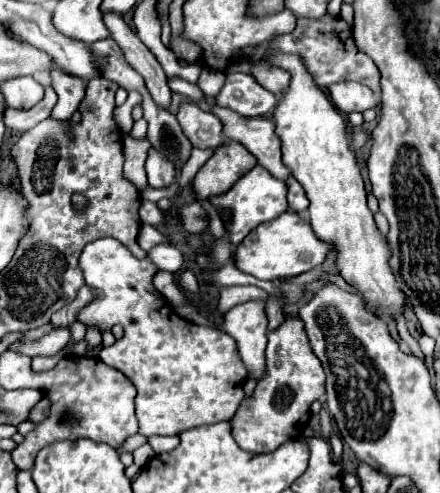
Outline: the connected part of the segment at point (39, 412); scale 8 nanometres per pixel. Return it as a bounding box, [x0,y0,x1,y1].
[28,398,50,422]

